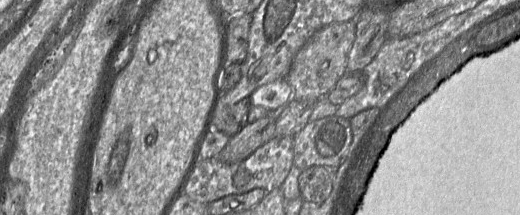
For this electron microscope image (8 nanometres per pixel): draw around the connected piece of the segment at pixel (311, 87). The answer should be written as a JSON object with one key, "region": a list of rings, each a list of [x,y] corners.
{"region":[[[356,19],[328,24],[316,31],[296,53],[287,82],[293,88],[293,99],[319,100],[335,87],[347,72],[347,57],[355,40]]]}

